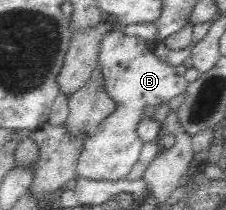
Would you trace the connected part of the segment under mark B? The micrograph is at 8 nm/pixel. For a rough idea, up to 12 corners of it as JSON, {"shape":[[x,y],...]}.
{"shape":[[110,29],[100,38],[116,108],[83,142],[77,176],[122,180],[145,143],[144,109],[188,81],[154,47]]}

